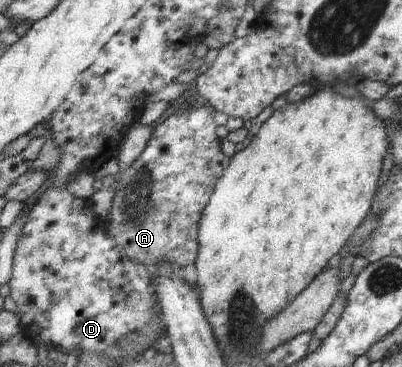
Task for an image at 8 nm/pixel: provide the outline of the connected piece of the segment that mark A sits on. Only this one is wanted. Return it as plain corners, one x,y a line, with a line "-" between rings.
207,103
191,104
180,107
152,129
151,139
145,151
127,167
123,173
117,173
117,189
111,202
111,211
107,219
106,231
115,239
115,243
125,251
133,261
139,261
150,268
153,263
169,261
177,267
195,263
199,249
198,229
205,206
215,187
216,181
230,164
230,157
221,150
214,114
216,110

